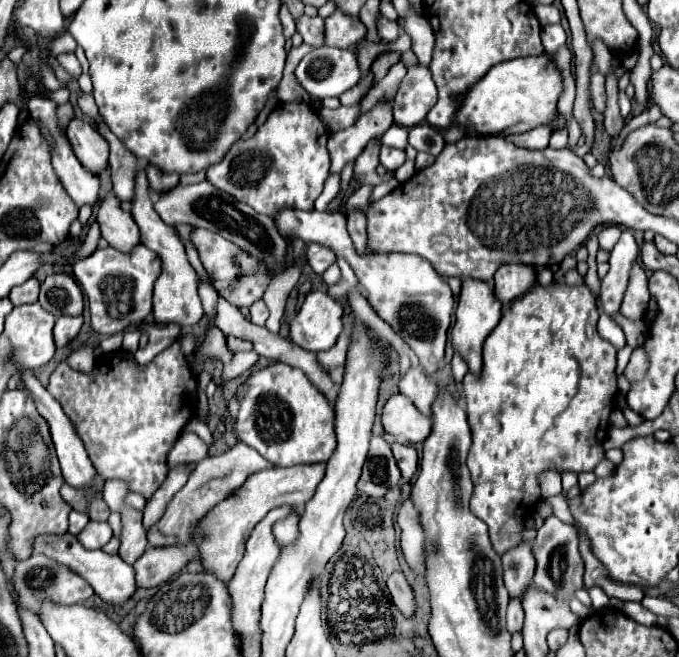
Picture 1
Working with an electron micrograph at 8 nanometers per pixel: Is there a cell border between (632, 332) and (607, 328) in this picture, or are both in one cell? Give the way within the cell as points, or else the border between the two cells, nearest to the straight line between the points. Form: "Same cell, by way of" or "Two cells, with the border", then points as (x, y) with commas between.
Two cells, with the border (611, 316), (611, 319), (623, 330), (626, 337), (626, 346)

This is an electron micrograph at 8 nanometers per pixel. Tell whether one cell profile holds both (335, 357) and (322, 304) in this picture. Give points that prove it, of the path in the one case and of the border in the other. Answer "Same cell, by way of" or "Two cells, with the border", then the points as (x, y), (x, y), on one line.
Two cells, with the border (317, 354), (318, 352), (331, 349), (338, 341), (340, 334), (345, 330)

